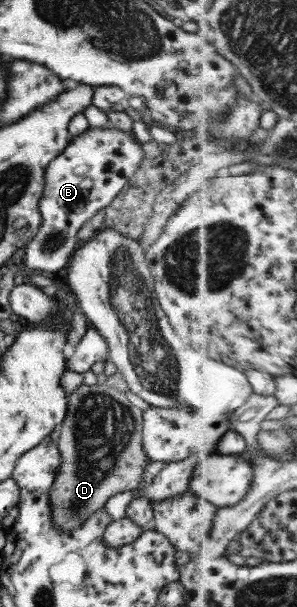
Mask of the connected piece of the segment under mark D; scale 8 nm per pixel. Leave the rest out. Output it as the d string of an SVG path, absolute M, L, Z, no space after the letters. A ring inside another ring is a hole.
M103 384L77 387L66 395L66 415L60 424L57 448L61 455L60 471L53 478L49 491L51 522L60 531L70 531L82 525L95 511L103 509L105 501L122 491L132 491L142 483L142 473L148 459L141 446L141 411L121 389Z

